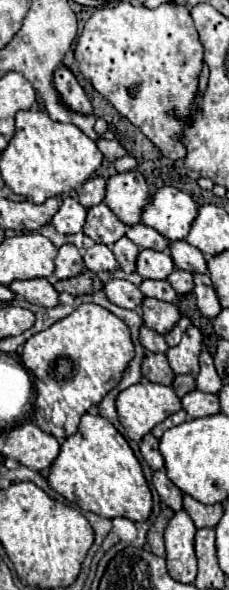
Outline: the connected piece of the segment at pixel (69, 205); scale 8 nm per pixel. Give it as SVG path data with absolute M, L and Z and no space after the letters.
M70 196L62 200L62 206L60 206L58 214L52 220L54 228L60 234L78 234L78 232L82 232L84 222L86 222L84 206L80 206L80 202L76 202Z

